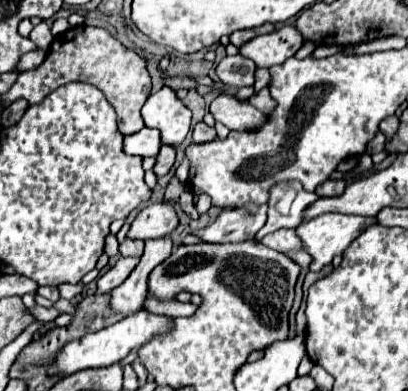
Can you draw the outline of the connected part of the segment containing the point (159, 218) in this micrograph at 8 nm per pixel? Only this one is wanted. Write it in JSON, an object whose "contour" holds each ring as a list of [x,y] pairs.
{"contour":[[[150,203],[132,221],[130,239],[154,239],[168,237],[178,227],[178,215],[168,203]]]}

